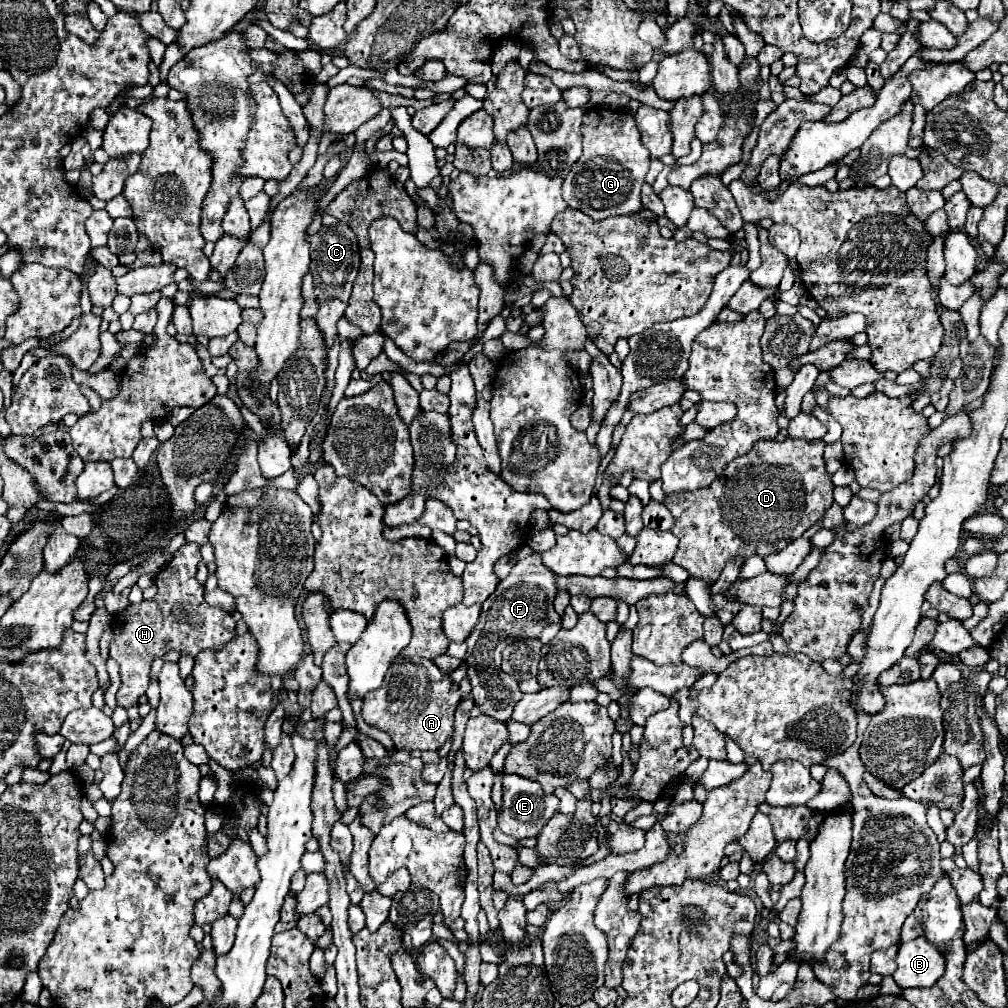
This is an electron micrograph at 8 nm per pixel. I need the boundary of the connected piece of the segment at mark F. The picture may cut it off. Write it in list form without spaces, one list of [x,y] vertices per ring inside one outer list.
[[[535,552],[519,560],[509,576],[497,584],[497,590],[485,600],[481,618],[473,632],[467,636],[467,656],[463,664],[467,666],[467,678],[471,682],[471,696],[479,704],[481,712],[495,716],[497,720],[509,720],[511,708],[519,702],[521,690],[517,680],[501,670],[501,652],[521,638],[537,638],[541,630],[549,624],[561,624],[561,616],[553,610],[553,600],[557,594],[557,576],[543,562],[541,554]]]

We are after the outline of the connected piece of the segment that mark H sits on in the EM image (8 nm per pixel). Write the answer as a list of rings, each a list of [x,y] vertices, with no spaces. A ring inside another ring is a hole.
[[[185,542],[175,552],[173,560],[157,574],[157,596],[153,600],[143,600],[141,604],[131,604],[125,612],[113,616],[109,656],[121,666],[121,688],[117,692],[119,706],[135,706],[139,696],[145,694],[155,658],[161,658],[169,650],[179,650],[182,655],[195,658],[203,650],[221,650],[235,636],[235,620],[231,614],[209,606],[203,598],[203,586],[195,580],[199,560],[199,544]],[[177,606],[183,606],[181,620],[173,618]]]

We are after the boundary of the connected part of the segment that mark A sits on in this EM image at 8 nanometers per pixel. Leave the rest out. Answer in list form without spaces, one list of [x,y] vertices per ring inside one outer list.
[[[397,656],[385,674],[383,686],[367,692],[363,698],[361,716],[369,726],[387,732],[397,750],[439,750],[453,734],[453,714],[457,704],[459,690],[451,688],[451,678],[431,660],[407,660]]]

